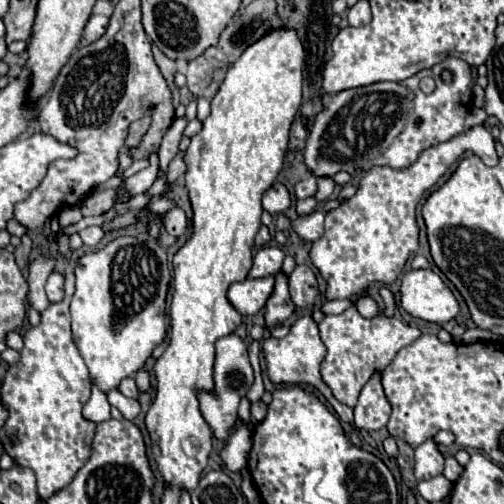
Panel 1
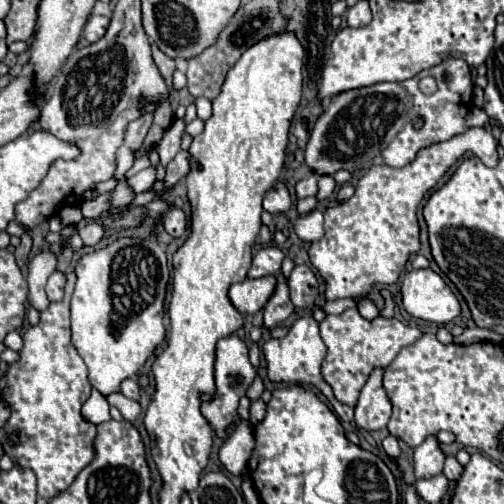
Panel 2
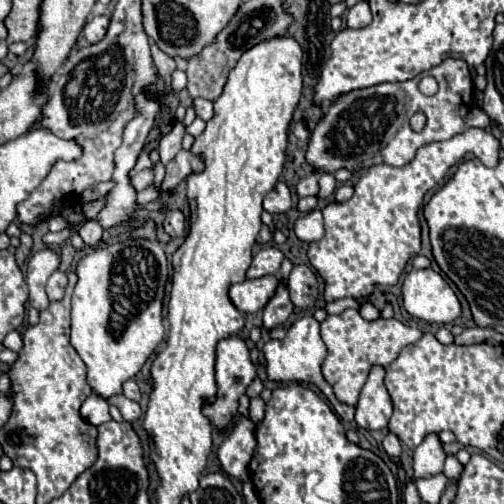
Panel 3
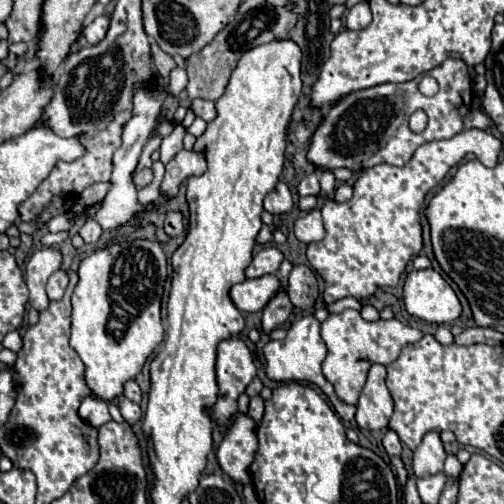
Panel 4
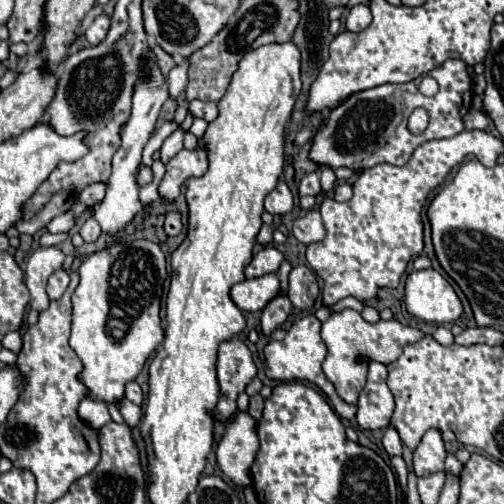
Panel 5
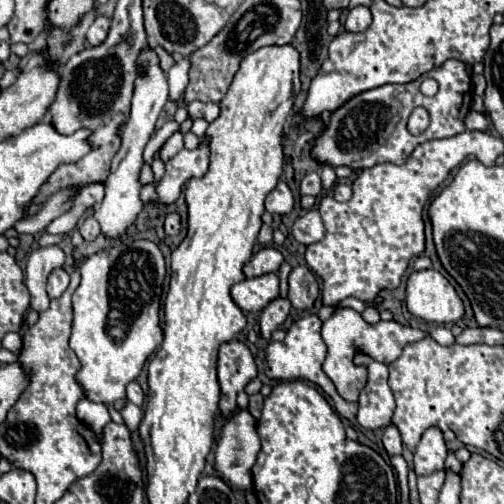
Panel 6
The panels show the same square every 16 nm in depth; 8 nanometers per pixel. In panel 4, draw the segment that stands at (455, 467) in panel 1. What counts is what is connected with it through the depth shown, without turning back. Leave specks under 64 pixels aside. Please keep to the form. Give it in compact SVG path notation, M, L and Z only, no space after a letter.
M448 454L446 466L444 466L444 474L446 476L460 476L460 472L462 472L462 464L458 462L458 458L454 454Z

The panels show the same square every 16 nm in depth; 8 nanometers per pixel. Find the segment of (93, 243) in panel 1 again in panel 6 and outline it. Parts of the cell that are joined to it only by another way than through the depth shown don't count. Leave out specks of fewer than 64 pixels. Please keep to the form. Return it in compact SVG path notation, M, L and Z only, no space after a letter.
M92 214L86 216L86 220L82 222L82 226L80 226L80 234L82 234L84 240L94 240L94 238L100 234L98 220L96 220Z

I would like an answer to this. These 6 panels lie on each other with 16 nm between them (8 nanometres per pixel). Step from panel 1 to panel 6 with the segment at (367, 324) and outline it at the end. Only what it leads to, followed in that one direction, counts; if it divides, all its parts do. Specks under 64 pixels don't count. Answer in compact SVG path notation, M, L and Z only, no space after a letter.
M342 308L342 310L338 310L330 320L326 320L324 326L322 326L322 338L324 338L326 346L328 346L328 356L326 356L326 360L324 360L324 372L326 372L326 376L334 382L338 394L340 394L344 400L356 402L358 396L360 396L360 392L362 392L362 388L364 388L364 384L366 384L366 368L364 368L364 366L354 366L354 362L352 362L356 350L364 350L364 352L370 354L374 360L384 362L384 364L390 364L390 362L394 362L394 360L400 356L400 352L404 350L406 344L418 342L418 340L422 340L424 336L432 336L438 344L444 344L444 346L450 346L450 344L456 342L454 334L450 332L448 326L438 326L438 328L432 330L432 334L428 334L428 332L424 332L424 330L418 330L418 328L402 326L402 324L398 324L398 322L394 322L394 320L392 320L392 322L382 322L382 320L380 320L378 324L372 326L372 324L364 322L362 316L360 316L356 310L352 310L352 308Z

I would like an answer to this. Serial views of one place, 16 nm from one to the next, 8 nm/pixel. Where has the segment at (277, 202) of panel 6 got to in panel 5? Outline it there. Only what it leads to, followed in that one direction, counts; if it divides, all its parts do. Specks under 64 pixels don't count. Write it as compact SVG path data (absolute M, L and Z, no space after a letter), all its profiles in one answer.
M280 180L278 186L266 196L266 202L264 204L266 204L266 210L270 214L286 214L286 212L290 212L292 206L294 206L290 188Z

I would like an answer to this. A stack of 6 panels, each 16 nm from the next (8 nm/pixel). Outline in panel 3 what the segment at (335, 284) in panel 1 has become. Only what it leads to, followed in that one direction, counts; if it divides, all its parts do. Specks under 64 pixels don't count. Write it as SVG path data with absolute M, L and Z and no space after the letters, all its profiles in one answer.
M468 128L460 134L456 134L450 140L442 142L430 142L422 146L416 156L402 168L394 168L388 164L378 164L366 170L366 174L354 184L354 196L348 202L330 202L322 208L324 216L324 228L326 236L320 242L312 242L308 248L308 260L316 268L316 272L324 278L324 300L334 302L346 296L354 296L358 300L368 300L376 286L396 286L400 280L400 274L404 272L408 260L420 252L422 240L420 240L420 220L418 210L424 202L426 192L430 192L444 176L446 172L458 164L466 154L474 154L484 166L494 168L498 162L500 152L500 140L494 138L490 132L482 128Z

